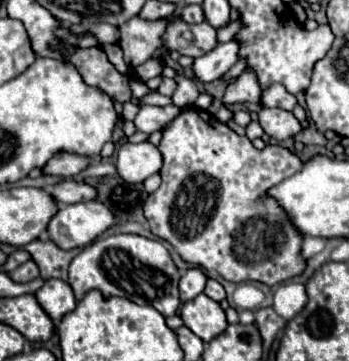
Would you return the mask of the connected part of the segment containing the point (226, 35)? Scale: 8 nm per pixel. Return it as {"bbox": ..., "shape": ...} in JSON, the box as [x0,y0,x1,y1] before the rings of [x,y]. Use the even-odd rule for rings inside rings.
{"bbox":[217,18,241,43],"shape":[[[238,18],[236,21],[229,24],[229,26],[217,30],[217,39],[220,43],[230,41],[236,37],[241,28],[241,20]]]}

